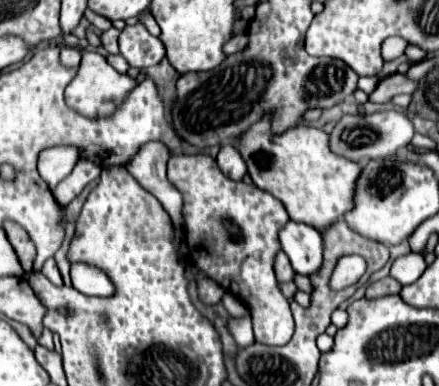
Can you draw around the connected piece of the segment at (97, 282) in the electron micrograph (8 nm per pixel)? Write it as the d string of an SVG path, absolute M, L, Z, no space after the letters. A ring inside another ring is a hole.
M72 264L72 286L86 296L110 296L114 292L108 276L88 264Z

